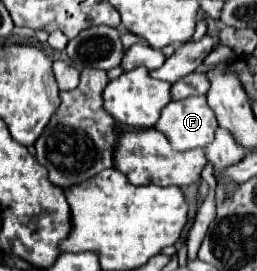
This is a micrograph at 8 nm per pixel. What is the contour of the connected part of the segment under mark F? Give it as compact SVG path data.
M201 95L167 103L161 111L159 123L155 123L155 129L167 137L175 151L189 151L209 145L217 125L215 113L207 105L205 95Z

